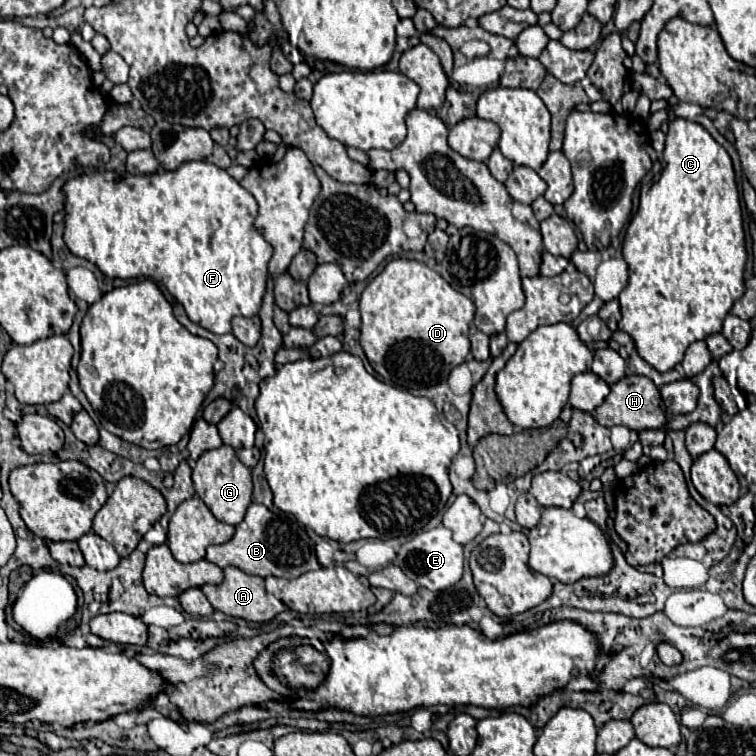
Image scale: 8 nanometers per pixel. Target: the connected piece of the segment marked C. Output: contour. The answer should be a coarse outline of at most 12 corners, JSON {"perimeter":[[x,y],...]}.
{"perimeter":[[675,118],[623,240],[621,322],[667,372],[745,292],[731,156]]}

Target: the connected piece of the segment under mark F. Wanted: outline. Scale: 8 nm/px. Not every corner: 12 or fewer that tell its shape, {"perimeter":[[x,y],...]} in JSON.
{"perimeter":[[223,168],[95,172],[65,244],[151,278],[213,334],[259,312],[273,248]]}

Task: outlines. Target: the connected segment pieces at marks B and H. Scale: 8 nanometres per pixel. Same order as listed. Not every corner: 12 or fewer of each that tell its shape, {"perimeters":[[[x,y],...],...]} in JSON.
{"perimeters":[[[251,504],[209,562],[255,576],[319,570],[305,528]],[[625,376],[595,410],[601,426],[663,428],[661,394]]]}

